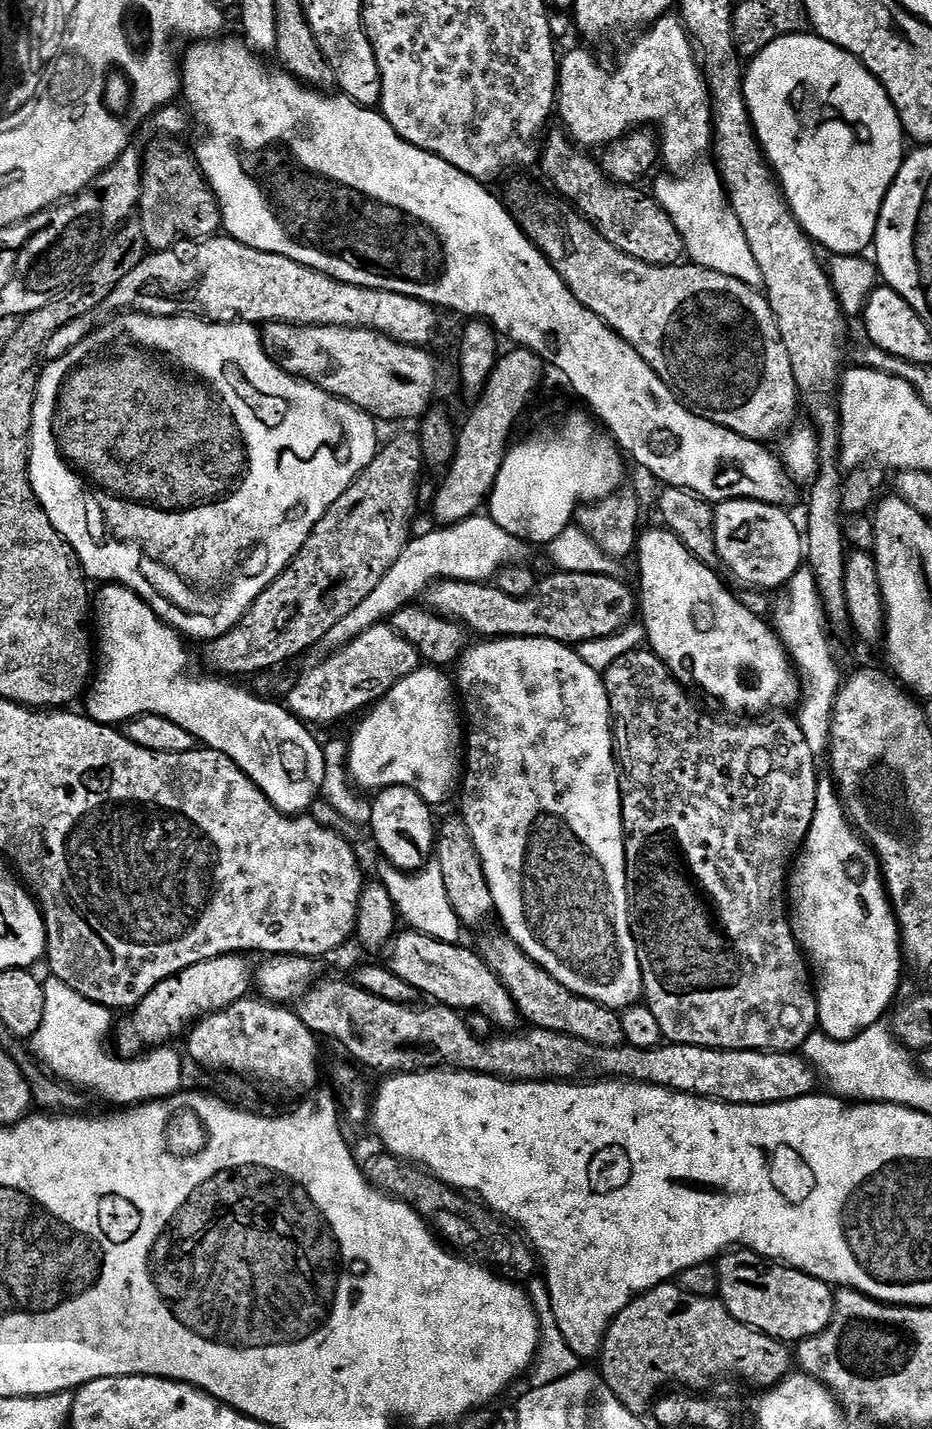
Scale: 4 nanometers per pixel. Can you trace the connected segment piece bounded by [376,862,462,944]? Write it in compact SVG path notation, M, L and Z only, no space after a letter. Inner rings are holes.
M380 862L376 872L380 875L379 883L386 890L390 890L390 898L394 902L399 919L404 920L413 932L421 932L435 940L447 944L460 944L462 925L454 906L450 906L450 898L446 898L446 884L442 882L442 874L435 866L425 867L423 870L409 874L395 868L393 864Z

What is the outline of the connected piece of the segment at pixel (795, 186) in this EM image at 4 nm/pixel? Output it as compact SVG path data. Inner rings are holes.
M793 34L793 35L791 35L791 36L789 36L789 37L787 37L787 40L786 40L786 45L787 45L787 44L788 44L788 53L786 53L786 54L785 54L785 56L784 56L784 76L785 76L785 80L768 80L768 76L767 76L767 74L766 74L766 73L764 73L764 72L759 72L759 70L758 70L758 69L756 69L756 68L752 68L752 69L751 69L751 68L750 68L750 67L749 67L749 68L748 68L748 69L747 69L747 71L745 71L745 74L744 74L744 98L745 98L745 104L746 104L746 106L747 106L747 107L748 107L748 110L749 110L749 117L750 117L750 118L751 118L751 120L752 120L752 126L753 126L753 130L754 130L754 131L755 131L755 132L756 132L756 137L757 137L757 139L758 139L758 140L759 140L759 141L760 141L760 147L761 147L761 148L762 148L762 149L763 149L763 153L764 153L764 157L765 157L765 159L766 159L766 160L767 160L767 162L768 162L768 164L770 164L770 165L771 165L771 169L772 169L772 171L773 171L773 172L774 172L774 173L775 173L775 177L776 177L776 179L777 179L777 180L778 180L778 181L779 181L779 186L780 186L780 189L781 189L781 191L782 191L782 192L783 192L783 196L784 196L784 200L785 200L785 202L787 202L787 203L788 203L788 206L789 206L789 210L790 210L790 211L791 211L791 212L792 212L792 214L793 214L793 216L794 216L794 218L795 218L795 219L796 219L796 220L797 220L797 222L798 222L798 223L799 223L799 224L800 224L800 226L801 226L801 229L802 229L802 230L803 230L803 231L804 231L804 232L805 232L805 234L806 234L806 235L807 235L807 236L808 236L808 237L809 237L809 239L810 239L810 240L811 240L811 241L813 241L813 242L815 242L815 243L816 243L816 244L817 244L817 245L819 245L819 247L820 247L820 248L821 248L821 249L823 249L823 248L822 248L822 247L824 247L824 248L825 248L825 250L826 250L826 251L828 251L828 254L835 254L835 255L837 255L837 256L859 256L859 255L861 255L861 254L864 254L864 253L867 253L867 251L866 251L866 250L867 250L867 248L868 248L868 251L869 251L869 249L871 249L871 248L872 248L872 247L873 247L873 244L874 244L874 241L875 241L875 239L876 239L876 227L877 227L877 226L878 226L878 218L879 218L879 217L880 217L880 211L881 211L881 210L882 210L882 206L883 206L883 205L884 205L884 199L885 199L885 198L886 198L886 194L887 194L887 193L888 193L888 191L889 191L889 190L890 190L890 186L891 186L891 185L892 185L892 183L893 183L893 182L894 182L894 178L895 178L895 177L896 177L896 175L897 175L897 174L898 174L898 170L899 170L899 169L900 169L900 168L901 168L901 167L902 167L902 166L903 166L903 165L904 165L904 158L905 158L905 155L906 155L906 147L905 147L905 148L904 148L904 140L905 140L905 141L906 141L906 136L905 136L905 133L904 133L904 132L903 132L903 131L900 131L900 130L895 130L895 131L896 131L896 132L884 132L884 133L882 133L882 134L881 134L881 136L880 136L880 100L881 100L881 101L882 101L882 97L883 97L883 96L884 96L884 87L883 87L883 86L882 86L882 82L878 82L878 78L874 78L874 74L870 74L870 70L866 70L866 66L865 66L865 65L864 65L864 64L863 64L863 62L862 62L862 61L860 61L860 60L859 60L859 59L858 59L858 58L854 58L854 54L850 54L850 53L849 53L849 52L847 52L847 51L846 51L846 50L842 50L842 49L841 49L841 48L839 48L839 47L838 47L838 46L834 46L834 42L826 42L826 41L825 41L825 40L823 40L823 38L821 38L821 37L820 37L820 36L818 36L818 35L815 35L815 34ZM879 136L880 136L880 164L856 164L856 144L864 144L864 143L866 143L866 142L867 142L867 140L876 140L876 139L878 139L878 138L879 138Z

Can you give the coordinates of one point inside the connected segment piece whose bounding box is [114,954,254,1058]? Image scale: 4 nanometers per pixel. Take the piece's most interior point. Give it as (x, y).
(170, 1010)

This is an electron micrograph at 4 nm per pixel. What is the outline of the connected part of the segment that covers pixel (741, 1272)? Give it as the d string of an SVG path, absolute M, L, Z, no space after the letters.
M732 1250L721 1255L715 1270L719 1280L719 1300L738 1322L754 1332L775 1340L799 1342L822 1334L822 1330L830 1326L834 1292L823 1280L747 1250Z

